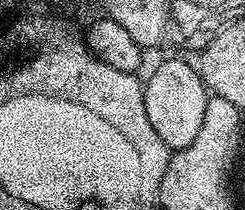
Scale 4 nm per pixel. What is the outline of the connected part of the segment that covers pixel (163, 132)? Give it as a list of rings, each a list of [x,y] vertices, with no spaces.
[[[165,59],[149,75],[149,80],[144,80],[143,90],[145,92],[145,112],[155,133],[163,140],[163,145],[167,145],[170,152],[182,151],[191,141],[195,141],[199,129],[203,129],[203,113],[207,113],[207,101],[210,92],[205,89],[205,82],[201,79],[200,70],[189,63],[184,63],[181,59]]]

